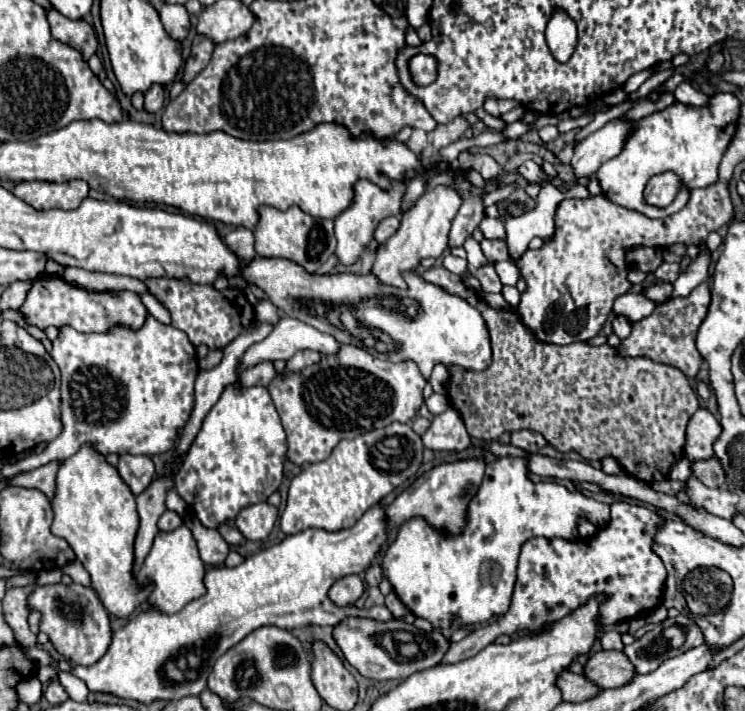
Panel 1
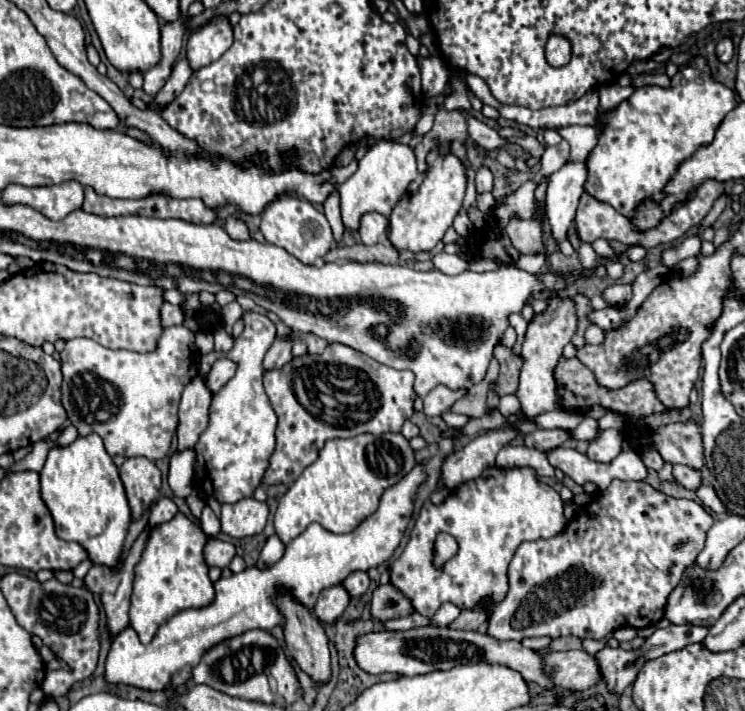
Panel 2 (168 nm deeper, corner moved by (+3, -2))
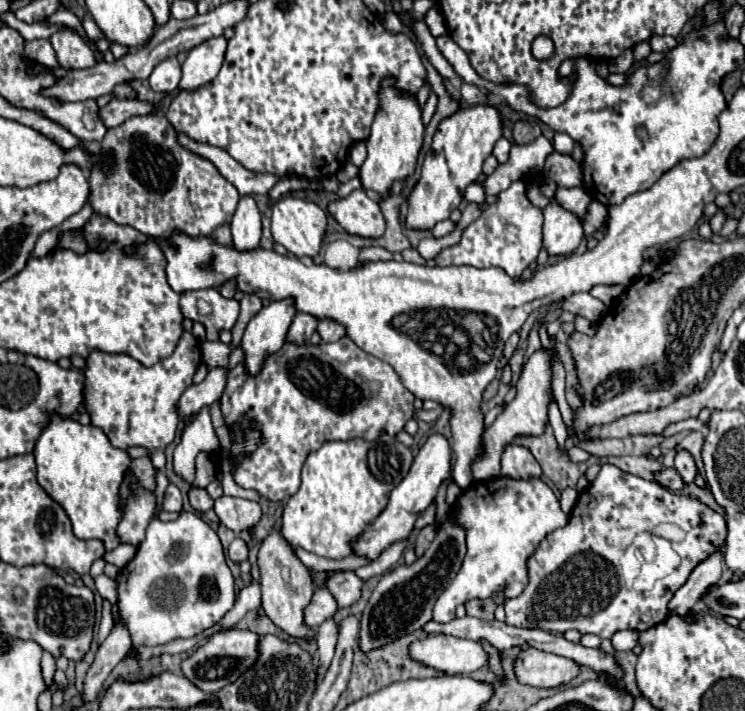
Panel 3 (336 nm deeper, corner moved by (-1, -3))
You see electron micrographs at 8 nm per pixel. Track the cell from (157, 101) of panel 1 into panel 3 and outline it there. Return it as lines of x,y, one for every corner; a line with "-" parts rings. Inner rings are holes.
176,56
162,60
148,78
150,88
156,92
172,92
180,82
180,62

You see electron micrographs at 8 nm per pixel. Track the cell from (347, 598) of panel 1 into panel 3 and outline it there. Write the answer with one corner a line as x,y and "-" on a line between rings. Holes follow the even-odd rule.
316,590
312,602
308,604
308,610
304,612
304,620
308,622
308,626
318,628
324,620
334,618
336,612
338,612
336,598
328,590

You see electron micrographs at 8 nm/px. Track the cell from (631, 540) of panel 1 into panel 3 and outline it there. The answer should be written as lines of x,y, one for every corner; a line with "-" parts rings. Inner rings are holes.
604,464
588,490
580,494
570,514
570,522
564,528
548,534
528,558
528,588
520,596
506,600
506,624
516,628
540,628
554,634
578,630
580,634
596,634
602,640
610,640
620,630
648,630
664,622
664,618
668,616
668,602
672,600
676,590
684,586
698,562
712,554
712,550
724,546
724,540
724,516
714,512
700,500
686,494
676,494
658,486
656,482
648,482
634,474
622,472
612,464
-
660,524
676,524
686,534
682,542
672,542
672,550
680,558
678,564
674,564
674,560
636,558
636,536
652,534

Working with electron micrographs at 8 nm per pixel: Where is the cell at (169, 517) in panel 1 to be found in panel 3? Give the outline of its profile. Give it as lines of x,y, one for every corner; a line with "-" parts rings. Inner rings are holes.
168,484
168,488
166,488
162,510
164,512
180,512
182,510
182,496
174,484

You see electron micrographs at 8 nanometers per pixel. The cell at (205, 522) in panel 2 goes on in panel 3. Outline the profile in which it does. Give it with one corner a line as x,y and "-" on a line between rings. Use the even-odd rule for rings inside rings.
190,488
190,504
192,504
192,508
194,510
198,510
198,512
208,512
208,510
212,510
212,506
214,506
214,500
208,496
208,492
206,490
200,490
200,488

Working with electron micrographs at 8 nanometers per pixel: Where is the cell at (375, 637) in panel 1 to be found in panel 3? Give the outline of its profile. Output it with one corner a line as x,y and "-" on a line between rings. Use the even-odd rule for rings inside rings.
428,634
408,646
408,656
420,666
446,674
472,674
488,664
490,656
478,640
446,634

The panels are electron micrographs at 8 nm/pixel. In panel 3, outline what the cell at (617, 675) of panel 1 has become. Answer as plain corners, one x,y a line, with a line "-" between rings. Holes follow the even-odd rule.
536,648
524,650
518,656
516,678
522,684
536,688
556,688
568,684
580,674
580,664
570,658
542,652

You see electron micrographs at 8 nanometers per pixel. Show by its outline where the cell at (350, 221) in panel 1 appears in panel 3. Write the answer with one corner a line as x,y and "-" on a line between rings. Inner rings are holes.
384,80
380,92
380,114
376,114
374,118
372,134
366,140
368,156
360,166
362,190
372,190
380,196
380,200
384,200
392,192
394,180
406,180
408,176
412,176
422,148
422,134
424,124
416,98
396,94
396,90
392,90
392,80

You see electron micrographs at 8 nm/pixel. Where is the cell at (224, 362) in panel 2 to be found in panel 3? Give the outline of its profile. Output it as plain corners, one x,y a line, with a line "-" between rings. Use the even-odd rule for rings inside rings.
210,368
208,376
200,384
192,384
180,398
180,414
190,416
198,414
202,408
212,406
214,402
220,400
224,388
226,388
226,378
228,378
228,368

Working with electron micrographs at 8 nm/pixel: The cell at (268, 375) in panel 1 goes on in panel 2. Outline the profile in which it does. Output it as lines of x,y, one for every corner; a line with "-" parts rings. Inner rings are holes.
276,337
276,341
272,343
272,347
266,353
264,359
264,369
280,369
282,365
286,365
292,359
292,339
286,337

